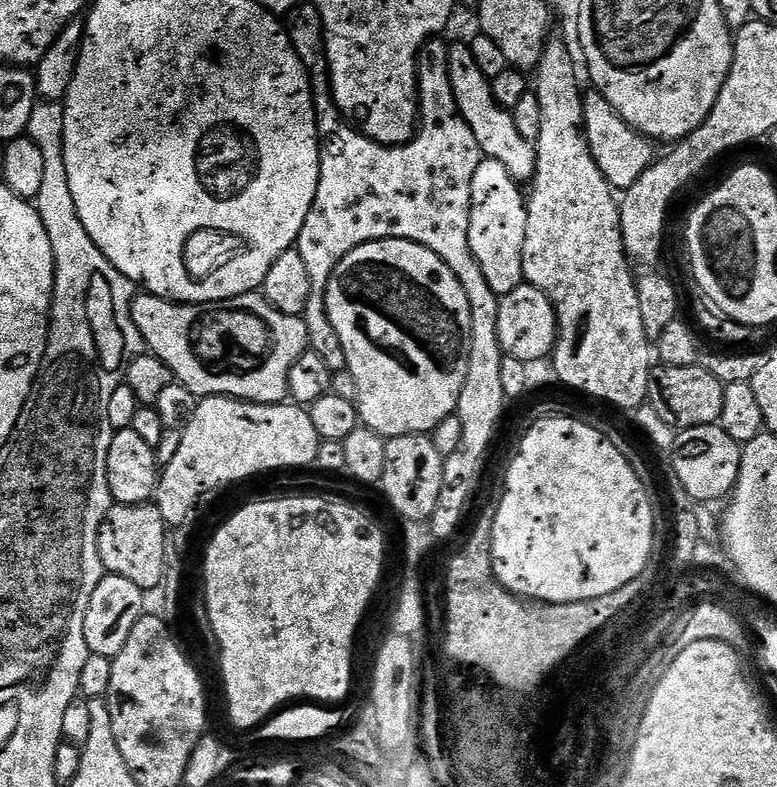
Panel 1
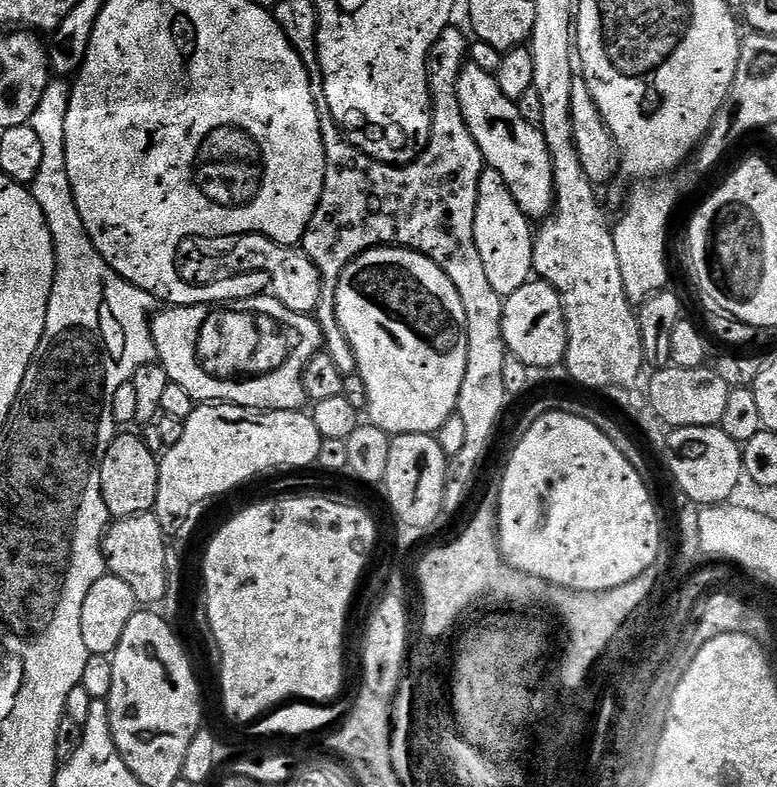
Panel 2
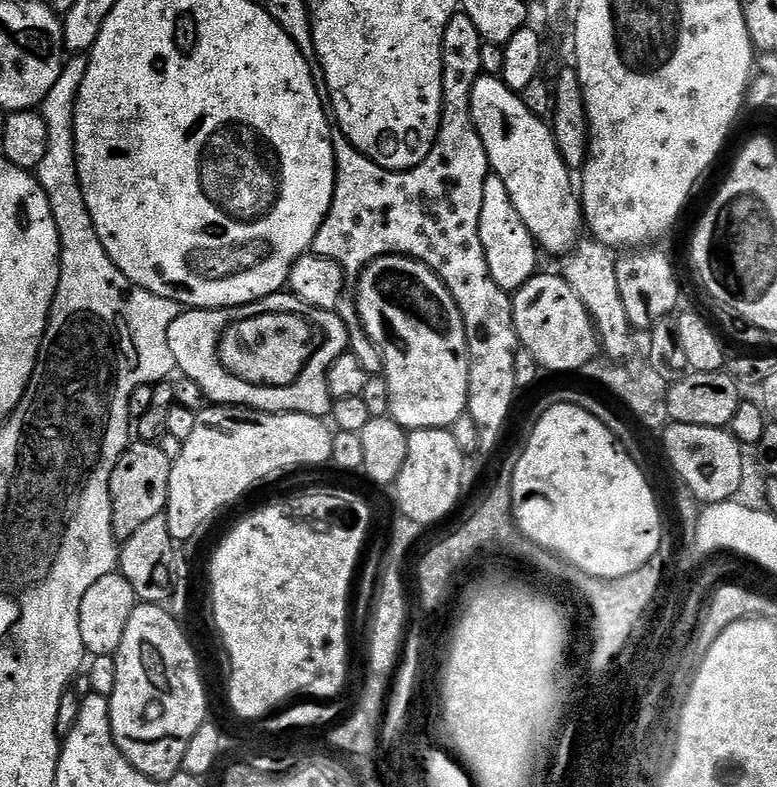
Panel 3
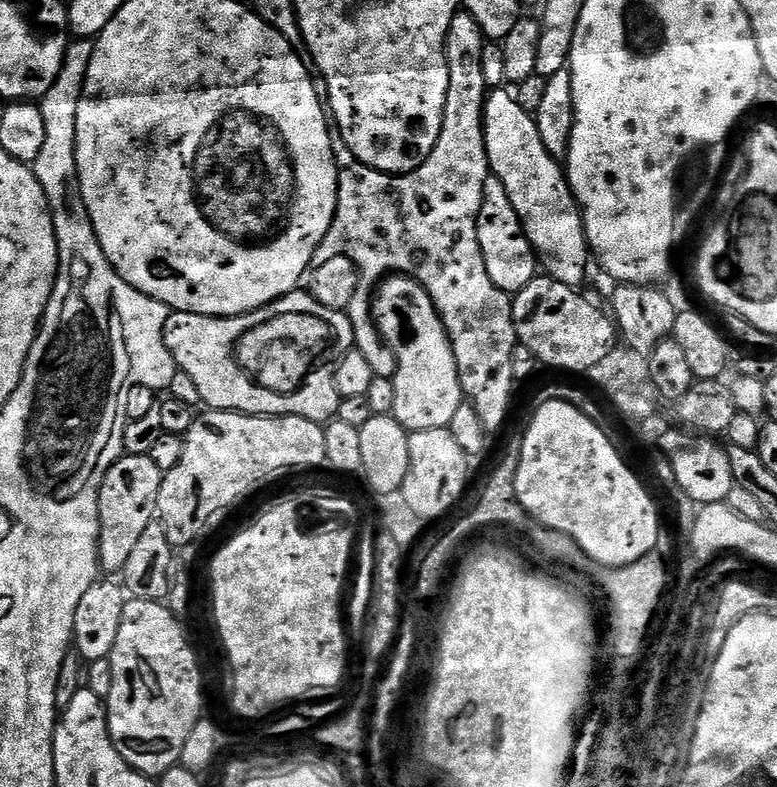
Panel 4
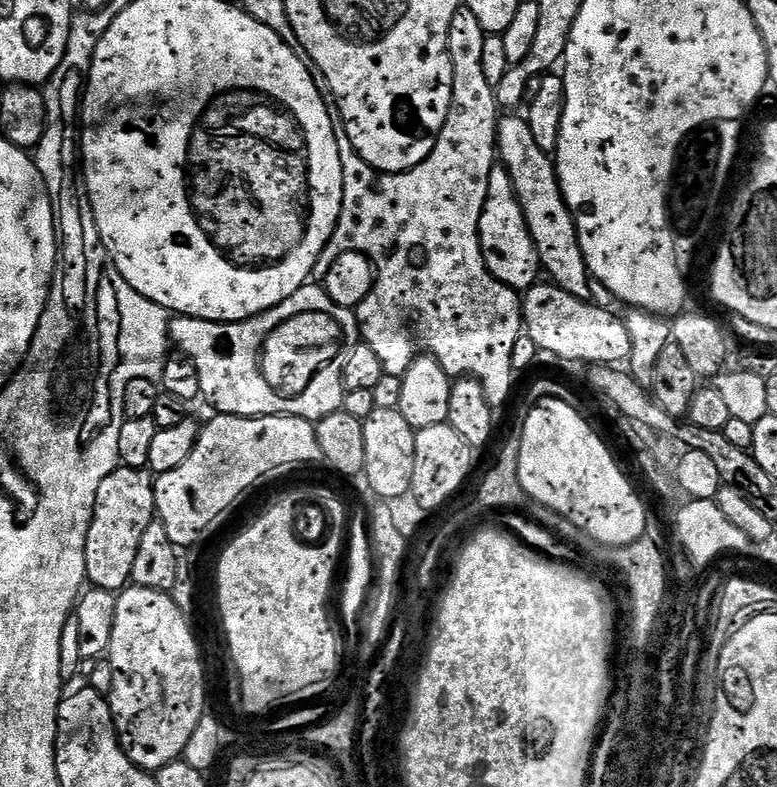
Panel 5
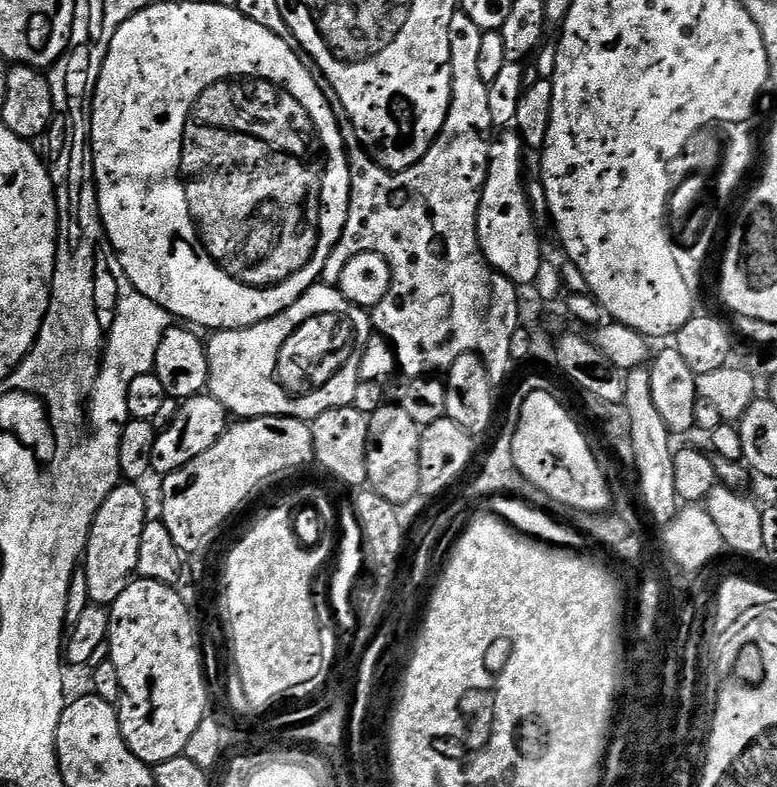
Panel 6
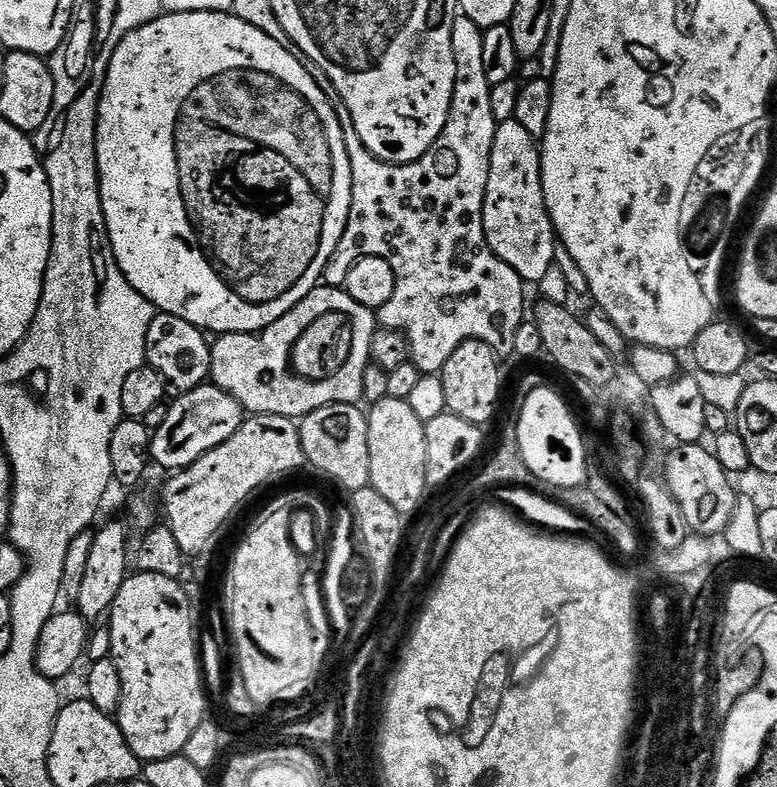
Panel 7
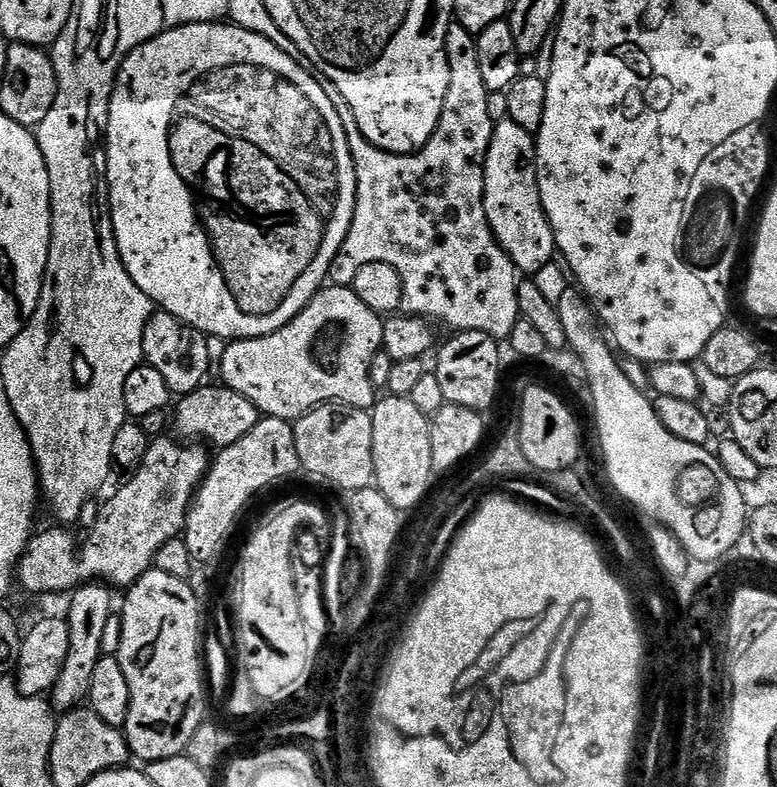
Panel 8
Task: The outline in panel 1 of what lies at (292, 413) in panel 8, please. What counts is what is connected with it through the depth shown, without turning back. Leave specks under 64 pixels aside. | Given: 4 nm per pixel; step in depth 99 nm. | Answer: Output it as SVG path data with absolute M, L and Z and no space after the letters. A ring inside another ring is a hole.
M255 292L213 304L175 304L172 300L140 294L132 302L132 321L138 326L147 351L162 358L173 377L197 398L232 396L252 404L283 404L289 399L290 366L310 348L308 323L299 316L282 314L282 310Z

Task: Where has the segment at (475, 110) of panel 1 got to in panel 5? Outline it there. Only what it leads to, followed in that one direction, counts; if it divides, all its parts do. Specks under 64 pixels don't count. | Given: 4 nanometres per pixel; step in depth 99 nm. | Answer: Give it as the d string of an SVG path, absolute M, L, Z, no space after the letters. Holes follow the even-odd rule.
M520 114L505 115L500 121L500 127L496 129L498 160L514 182L516 197L522 206L522 214L536 247L540 267L547 275L548 272L552 275L549 276L551 283L566 290L566 294L574 294L574 298L579 300L591 301L594 281L588 274L586 258L578 242L576 218L564 201L553 157L542 151L538 142L534 142L534 134L530 134L527 119L523 115L516 115Z

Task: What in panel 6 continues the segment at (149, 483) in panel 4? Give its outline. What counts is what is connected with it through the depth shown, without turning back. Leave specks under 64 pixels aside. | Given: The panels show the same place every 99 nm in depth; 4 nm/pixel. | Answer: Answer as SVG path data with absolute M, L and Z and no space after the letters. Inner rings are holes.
M121 482L102 502L94 522L90 526L88 546L82 557L82 571L86 578L86 587L90 592L90 601L96 606L111 605L113 600L126 590L136 576L138 549L142 543L142 530L150 519L148 504L132 482Z

